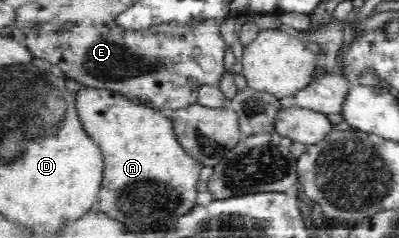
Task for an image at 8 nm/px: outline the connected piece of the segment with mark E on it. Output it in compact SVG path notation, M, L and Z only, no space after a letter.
M222 19L189 20L188 23L153 24L148 29L134 31L120 26L72 27L66 33L36 33L29 30L26 36L26 48L34 57L40 57L60 67L66 78L75 79L84 86L96 89L109 89L126 98L148 102L148 105L167 113L197 103L198 91L202 85L217 85L224 75L224 53L226 43L219 32Z

